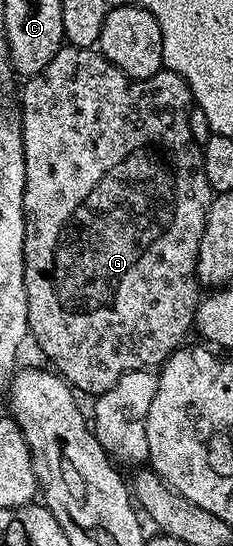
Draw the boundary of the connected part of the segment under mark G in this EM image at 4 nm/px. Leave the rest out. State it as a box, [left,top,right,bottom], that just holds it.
[20,43,216,398]

